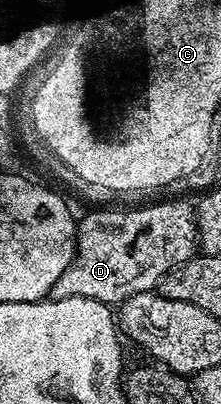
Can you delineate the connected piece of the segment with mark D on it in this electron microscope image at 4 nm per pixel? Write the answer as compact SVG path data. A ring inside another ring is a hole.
M156 200L151 204L141 204L137 210L89 209L92 211L84 219L81 217L76 227L76 255L72 257L70 268L62 272L58 284L54 284L51 297L89 298L119 304L135 294L155 291L175 266L181 266L198 254L198 231L193 207L174 201L178 200Z

